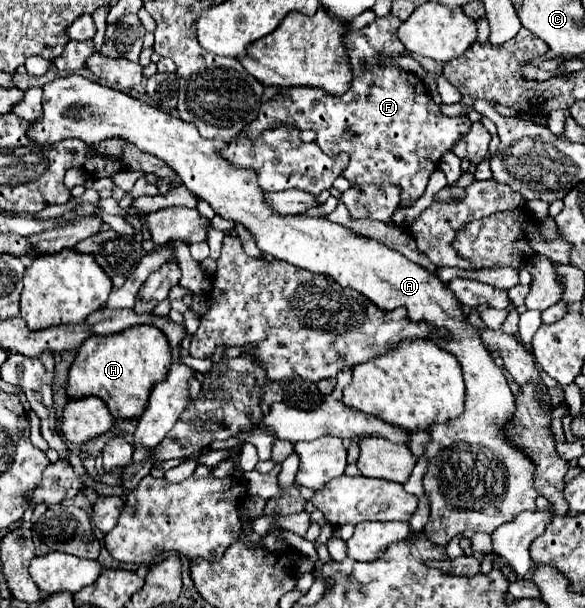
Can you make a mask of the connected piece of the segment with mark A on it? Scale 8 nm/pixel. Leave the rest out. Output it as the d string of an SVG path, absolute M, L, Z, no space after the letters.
M73 73L73 75L61 77L61 79L55 79L55 81L43 85L43 117L29 123L27 137L39 145L57 143L63 139L81 139L85 143L99 143L109 137L123 137L123 139L131 141L137 149L151 153L151 155L159 157L161 161L165 161L173 171L177 171L183 185L189 191L193 191L199 199L207 201L215 209L215 213L219 213L225 219L245 225L255 235L257 247L263 253L269 253L275 259L283 259L295 267L309 269L313 273L325 273L325 275L333 277L341 287L351 287L351 289L363 293L383 311L393 311L397 307L405 307L407 315L413 323L427 323L429 327L447 329L449 331L447 337L441 339L441 337L433 335L433 337L429 337L429 341L437 343L441 349L445 349L447 353L457 357L457 361L463 369L467 397L465 397L465 411L459 417L449 419L445 423L435 423L433 427L429 427L429 443L425 445L425 457L427 457L429 465L427 465L427 473L423 477L423 487L431 499L431 515L429 515L429 523L425 525L425 533L429 535L429 539L433 539L433 543L447 545L451 541L451 537L457 533L463 533L463 531L493 533L503 523L513 521L519 513L537 511L537 505L535 505L537 491L533 487L535 465L529 459L529 455L525 455L523 449L509 443L509 435L507 435L509 421L515 415L515 397L507 385L503 369L495 365L491 351L481 341L479 327L467 323L467 315L461 311L461 303L457 301L453 291L447 287L447 283L439 281L433 273L429 273L421 265L405 259L401 253L397 253L389 247L381 247L381 243L377 243L373 239L353 235L353 231L349 231L343 225L331 223L323 217L305 217L305 215L285 215L283 217L283 215L269 211L267 203L263 201L263 191L257 185L257 175L253 175L253 171L249 171L249 169L229 167L229 163L225 163L225 159L221 159L219 149L225 147L225 143L227 143L225 139L205 139L199 135L199 131L197 131L197 127L193 127L193 123L183 123L179 117L167 115L167 113L159 111L157 107L147 105L145 101L133 99L123 91L93 83L81 75Z

